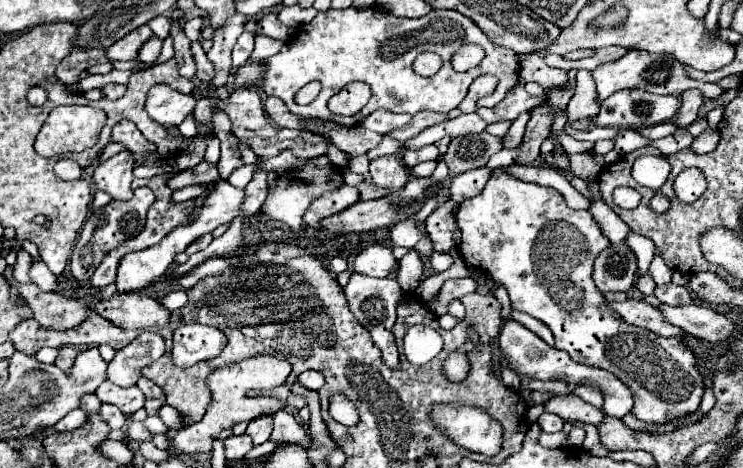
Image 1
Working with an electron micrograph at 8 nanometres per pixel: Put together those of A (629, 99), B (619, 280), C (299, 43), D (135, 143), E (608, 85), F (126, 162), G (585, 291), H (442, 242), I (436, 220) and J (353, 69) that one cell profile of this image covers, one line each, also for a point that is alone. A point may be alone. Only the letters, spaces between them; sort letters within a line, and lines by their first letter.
A
B
C J
D
E
F
G
H I

